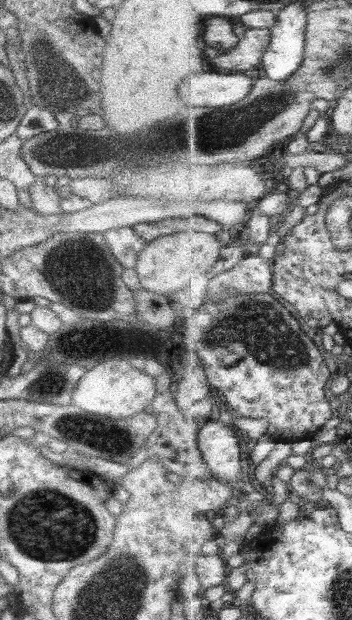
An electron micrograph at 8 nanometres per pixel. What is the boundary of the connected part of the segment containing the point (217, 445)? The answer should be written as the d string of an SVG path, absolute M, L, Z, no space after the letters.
M210 418L202 422L199 432L199 449L205 464L213 476L223 484L235 488L235 476L241 472L240 433L230 426L225 426L225 418Z

